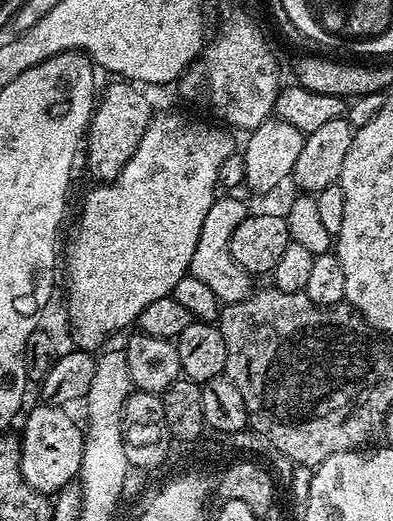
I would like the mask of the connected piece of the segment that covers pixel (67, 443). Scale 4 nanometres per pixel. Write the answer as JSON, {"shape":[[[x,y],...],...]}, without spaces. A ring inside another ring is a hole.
{"shape":[[[38,405],[26,412],[19,444],[19,468],[25,481],[42,495],[54,496],[78,476],[84,449],[84,428],[75,424],[70,410],[59,405]]]}

